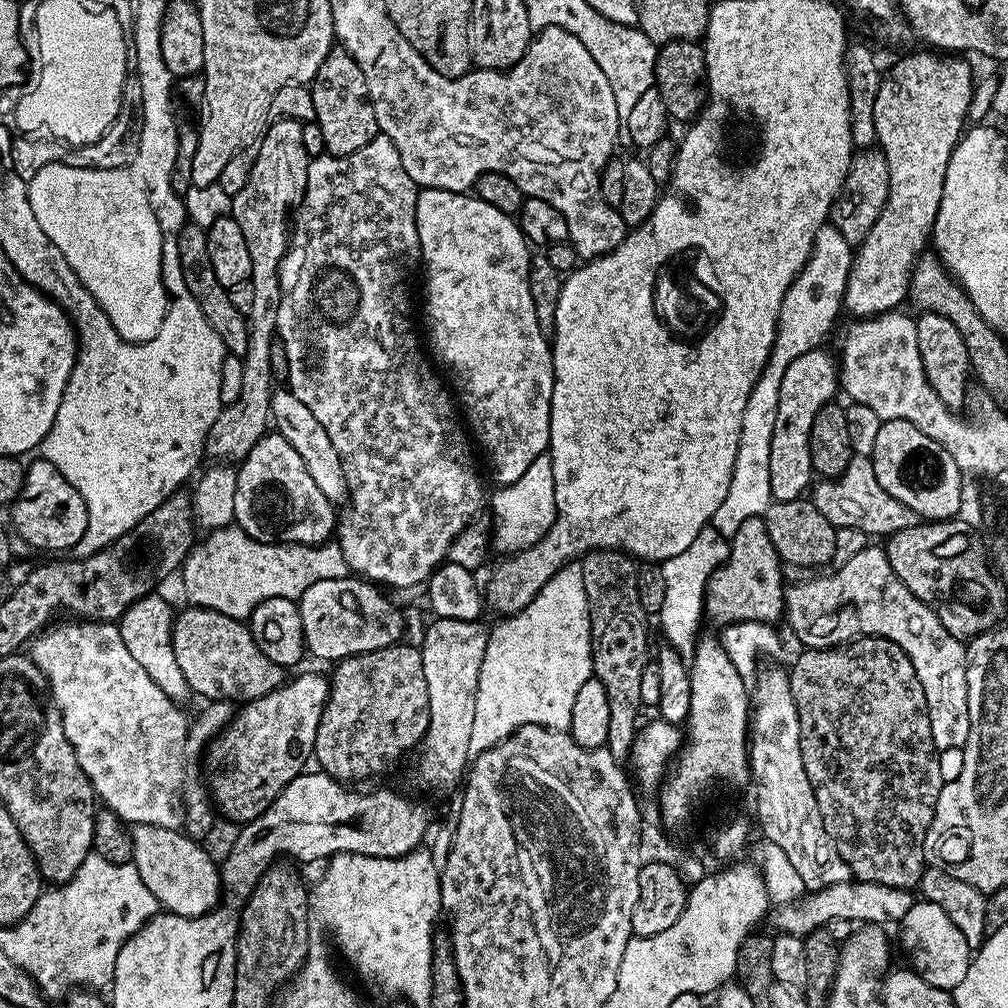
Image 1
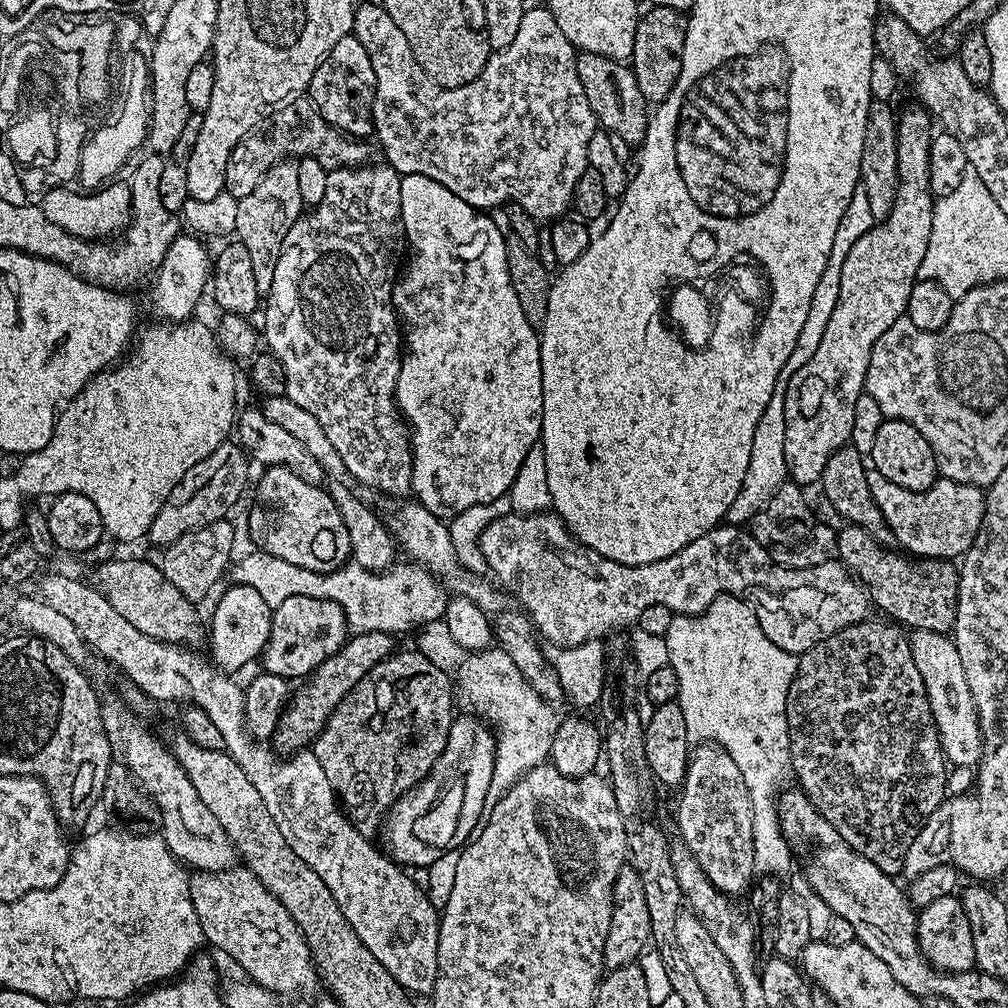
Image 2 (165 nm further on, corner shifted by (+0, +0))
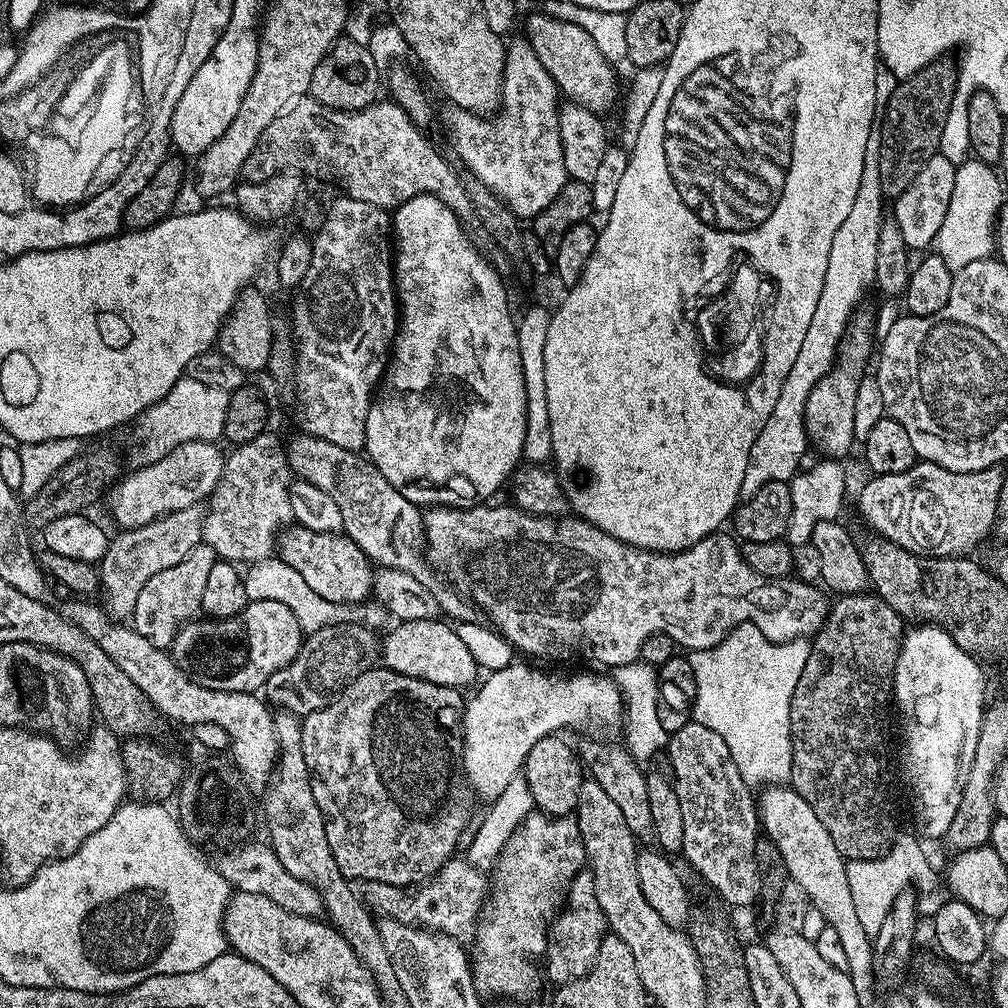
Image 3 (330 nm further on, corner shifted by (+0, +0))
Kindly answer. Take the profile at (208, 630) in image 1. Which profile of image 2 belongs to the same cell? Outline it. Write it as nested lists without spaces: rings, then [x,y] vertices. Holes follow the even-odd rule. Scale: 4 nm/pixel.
[[[120,558],[118,560],[106,560],[96,570],[93,581],[103,594],[110,606],[118,611],[118,614],[129,622],[130,626],[135,626],[142,634],[154,638],[156,641],[164,641],[167,644],[179,644],[181,647],[197,649],[200,644],[205,643],[206,628],[201,625],[200,616],[196,610],[197,605],[186,598],[184,594],[168,578],[163,569],[146,561],[136,558]]]

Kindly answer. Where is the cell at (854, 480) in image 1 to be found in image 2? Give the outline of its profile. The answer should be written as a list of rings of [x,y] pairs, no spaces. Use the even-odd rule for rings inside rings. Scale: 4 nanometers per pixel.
[[[875,470],[868,471],[866,482],[882,518],[888,523],[893,541],[900,543],[905,553],[916,558],[952,562],[963,557],[974,542],[984,517],[985,489],[938,478],[925,492],[915,492],[898,486],[898,482],[890,482]]]

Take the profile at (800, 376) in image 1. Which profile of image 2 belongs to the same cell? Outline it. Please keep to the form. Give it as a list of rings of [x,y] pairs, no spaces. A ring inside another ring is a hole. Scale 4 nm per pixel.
[[[923,106],[915,107],[906,109],[904,113],[901,111],[896,121],[898,190],[894,194],[894,206],[885,220],[873,223],[870,231],[862,234],[862,238],[858,238],[858,242],[854,242],[854,246],[850,246],[850,254],[846,254],[846,262],[842,262],[842,282],[838,285],[838,306],[834,306],[834,314],[830,314],[830,323],[826,325],[826,334],[822,334],[822,342],[818,342],[818,350],[814,350],[814,358],[810,358],[810,362],[806,362],[806,366],[802,366],[802,370],[798,370],[790,378],[788,389],[784,395],[784,409],[786,410],[785,466],[787,475],[790,477],[791,483],[794,484],[801,486],[815,485],[820,479],[822,470],[826,470],[826,462],[830,458],[830,454],[834,454],[842,445],[851,441],[852,431],[854,430],[854,404],[858,396],[866,392],[864,379],[870,366],[870,354],[874,350],[874,342],[878,342],[878,338],[882,338],[882,334],[886,334],[886,330],[890,330],[890,326],[894,326],[894,322],[901,320],[907,313],[910,290],[915,286],[918,279],[918,266],[922,266],[922,258],[926,258],[926,246],[930,246],[930,226],[934,226],[934,210],[936,209],[930,186],[930,148],[934,135],[934,120],[927,108]]]

